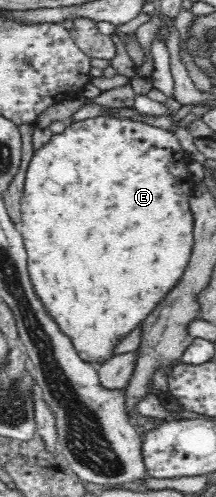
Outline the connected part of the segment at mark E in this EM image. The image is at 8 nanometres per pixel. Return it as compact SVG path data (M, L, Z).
M102 115L68 122L62 133L52 134L46 144L34 150L26 170L19 225L27 251L27 268L34 290L44 300L48 314L56 319L64 334L72 338L76 350L84 360L93 363L111 358L112 348L116 346L113 341L118 336L130 333L180 279L194 245L194 216L189 206L190 196L194 192L194 180L188 170L190 162L188 153L182 148L176 134L139 121Z

